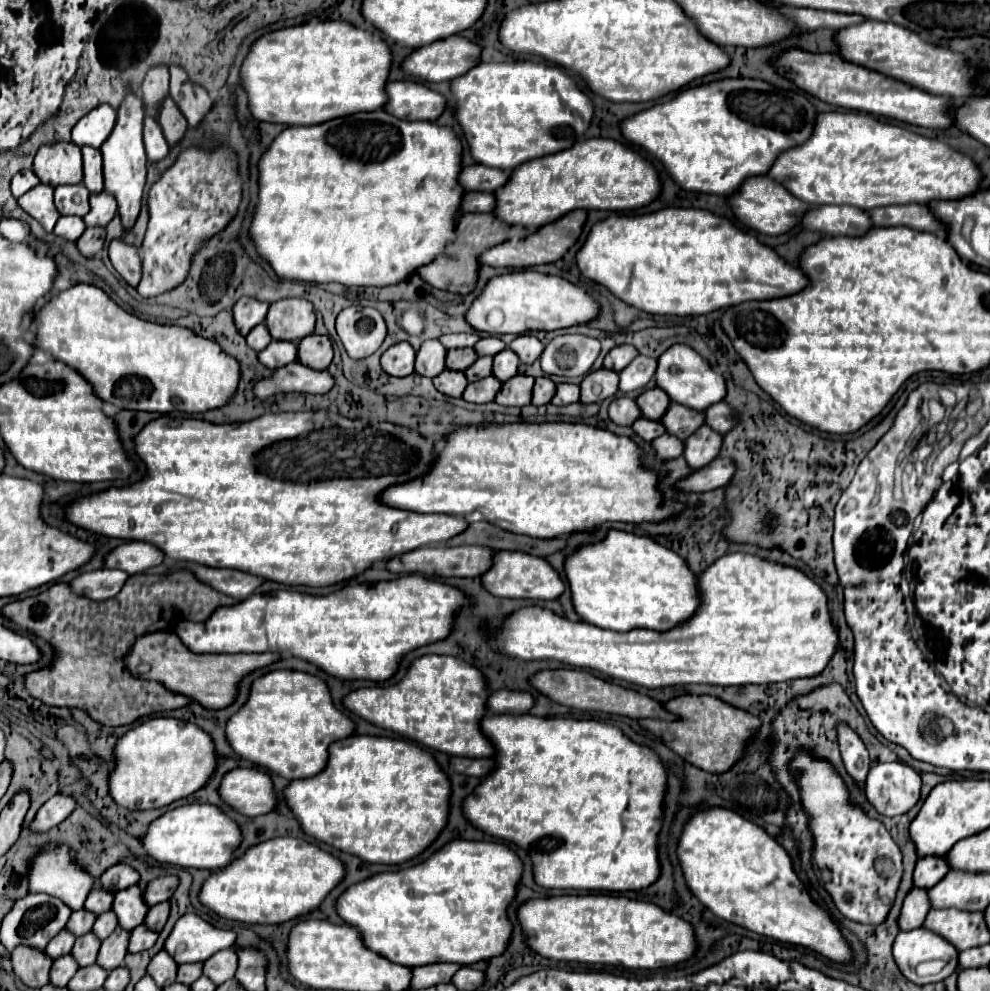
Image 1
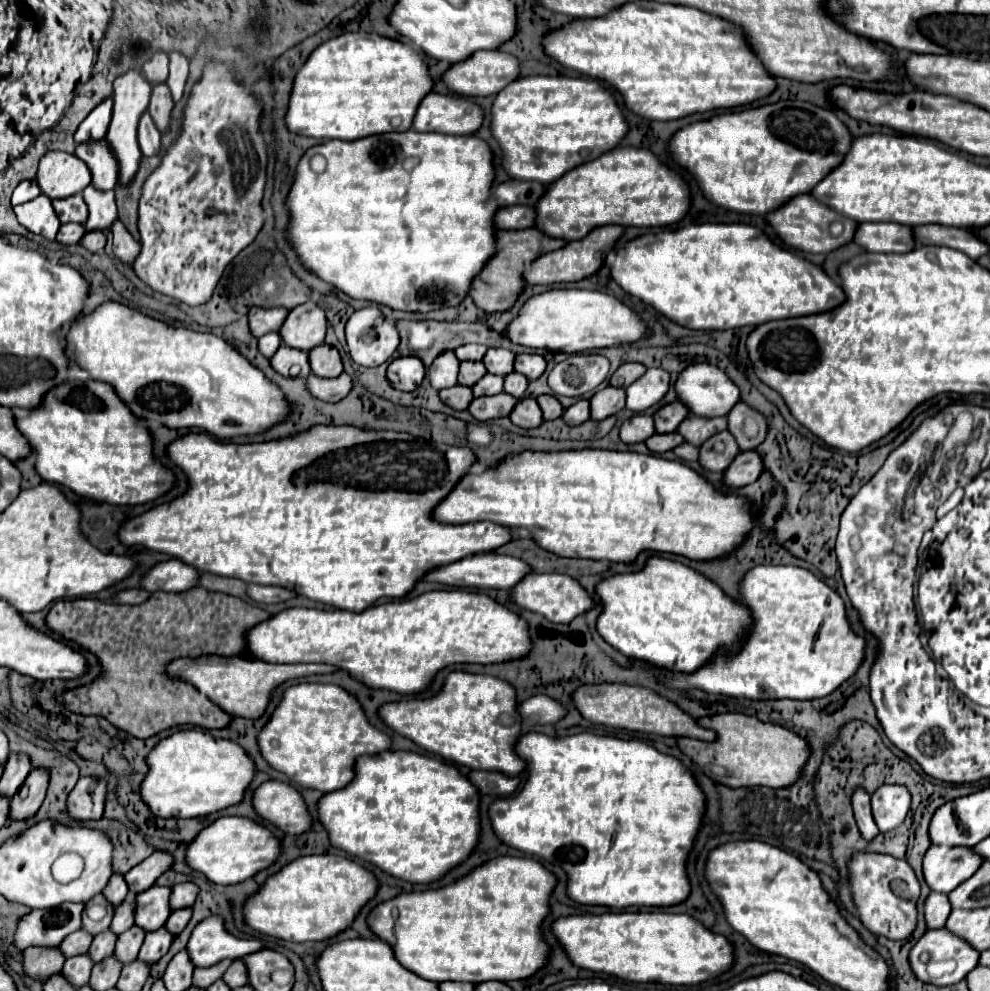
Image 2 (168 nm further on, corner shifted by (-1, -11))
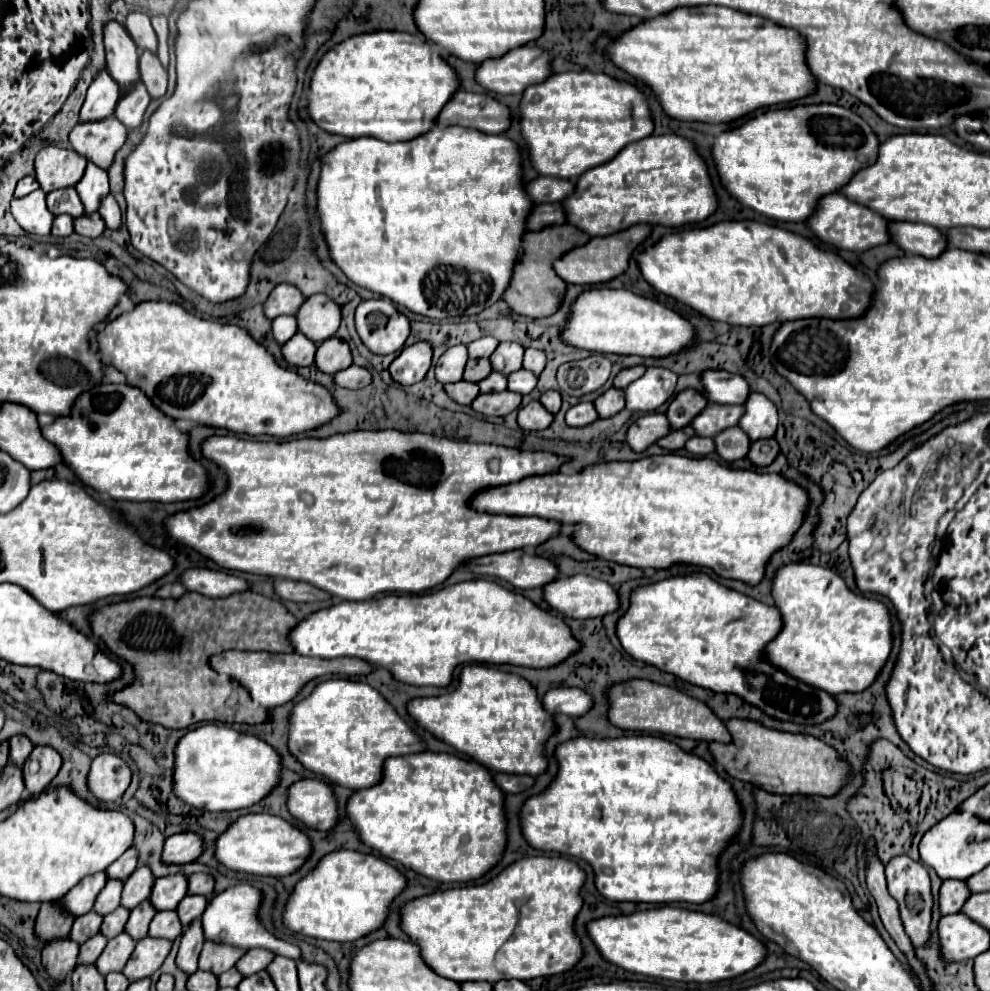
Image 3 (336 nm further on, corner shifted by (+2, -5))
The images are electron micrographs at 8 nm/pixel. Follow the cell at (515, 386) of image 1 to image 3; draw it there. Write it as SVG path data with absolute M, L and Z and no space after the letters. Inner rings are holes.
M530 402L518 410L518 426L522 430L544 430L550 426L554 416L538 402Z

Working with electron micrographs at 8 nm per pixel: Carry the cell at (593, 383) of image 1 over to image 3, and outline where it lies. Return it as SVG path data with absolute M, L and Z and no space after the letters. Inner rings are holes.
M608 388L594 400L594 406L600 418L610 418L624 408L624 392L618 388Z

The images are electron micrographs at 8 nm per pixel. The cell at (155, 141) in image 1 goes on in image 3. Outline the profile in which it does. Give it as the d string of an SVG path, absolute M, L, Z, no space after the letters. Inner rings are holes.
M138 84L120 98L114 114L126 126L126 130L136 130L144 122L148 104L150 104L150 96L148 96L146 88L144 88L144 84Z

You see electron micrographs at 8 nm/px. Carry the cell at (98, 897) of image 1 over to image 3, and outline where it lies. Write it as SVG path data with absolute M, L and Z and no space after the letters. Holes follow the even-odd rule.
M128 848L116 862L112 862L106 870L108 878L116 878L116 880L126 880L132 872L136 870L136 850Z

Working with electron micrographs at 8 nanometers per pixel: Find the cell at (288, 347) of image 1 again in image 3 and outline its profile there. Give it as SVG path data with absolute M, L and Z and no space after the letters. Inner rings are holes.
M294 334L282 346L282 356L292 366L312 366L314 364L314 352L316 352L316 344L310 342L308 338L304 338L302 334Z

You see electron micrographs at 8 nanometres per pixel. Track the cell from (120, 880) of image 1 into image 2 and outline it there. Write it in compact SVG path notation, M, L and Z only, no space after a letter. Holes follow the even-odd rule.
M155 852L151 854L147 860L143 860L139 866L135 866L133 870L129 870L125 874L125 880L127 880L127 886L133 894L139 894L147 888L151 888L155 884L155 880L171 870L173 866L173 856L167 854L167 852Z

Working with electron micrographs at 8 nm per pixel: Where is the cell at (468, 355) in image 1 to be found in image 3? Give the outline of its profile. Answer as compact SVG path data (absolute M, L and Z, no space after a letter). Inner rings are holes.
M484 358L468 360L468 364L466 364L466 368L464 368L464 380L466 380L466 382L480 382L480 380L484 380L490 372L492 372L490 360L484 360Z

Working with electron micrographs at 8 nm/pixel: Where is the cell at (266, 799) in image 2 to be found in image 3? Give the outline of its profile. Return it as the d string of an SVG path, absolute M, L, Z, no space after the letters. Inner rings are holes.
M298 780L286 792L290 814L316 830L330 830L336 824L336 802L330 786L322 780Z

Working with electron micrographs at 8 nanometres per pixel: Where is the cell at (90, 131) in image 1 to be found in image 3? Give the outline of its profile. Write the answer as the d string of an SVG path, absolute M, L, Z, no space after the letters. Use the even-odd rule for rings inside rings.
M104 70L100 72L88 88L86 102L80 110L80 122L96 122L100 118L108 118L116 110L116 102L120 100L120 88L114 78Z

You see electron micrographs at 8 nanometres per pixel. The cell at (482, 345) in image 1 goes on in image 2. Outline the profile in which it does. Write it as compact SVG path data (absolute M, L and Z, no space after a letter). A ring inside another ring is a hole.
M489 348L483 364L487 368L489 374L499 374L499 376L507 376L513 372L513 362L515 362L515 352L507 350L507 348Z

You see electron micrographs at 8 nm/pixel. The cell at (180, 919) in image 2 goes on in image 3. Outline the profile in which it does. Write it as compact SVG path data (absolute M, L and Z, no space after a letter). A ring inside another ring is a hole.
M184 896L180 900L180 906L176 912L180 914L182 926L188 926L192 920L196 920L206 910L206 896Z

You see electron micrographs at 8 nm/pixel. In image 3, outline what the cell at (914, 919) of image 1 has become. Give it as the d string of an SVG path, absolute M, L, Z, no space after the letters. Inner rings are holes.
M944 880L940 886L940 894L938 894L938 906L940 906L940 914L956 914L960 912L962 904L966 902L966 898L970 896L968 888L964 882L960 880Z

